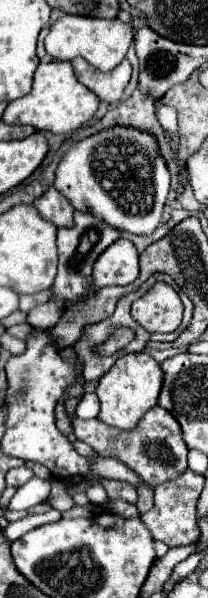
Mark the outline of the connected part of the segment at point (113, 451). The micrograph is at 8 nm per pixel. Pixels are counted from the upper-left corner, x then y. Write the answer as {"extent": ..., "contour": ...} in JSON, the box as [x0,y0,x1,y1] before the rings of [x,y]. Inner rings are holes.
{"extent":[71,405,187,487],"contour":[[[159,405],[147,411],[147,415],[139,421],[139,427],[135,427],[135,431],[119,431],[115,427],[99,423],[97,419],[83,421],[75,415],[71,415],[71,425],[75,437],[87,443],[99,457],[115,457],[123,461],[127,467],[137,471],[149,487],[175,479],[187,469],[187,447],[183,445],[179,423],[175,423],[173,415],[169,411],[163,411],[163,407]]]}

